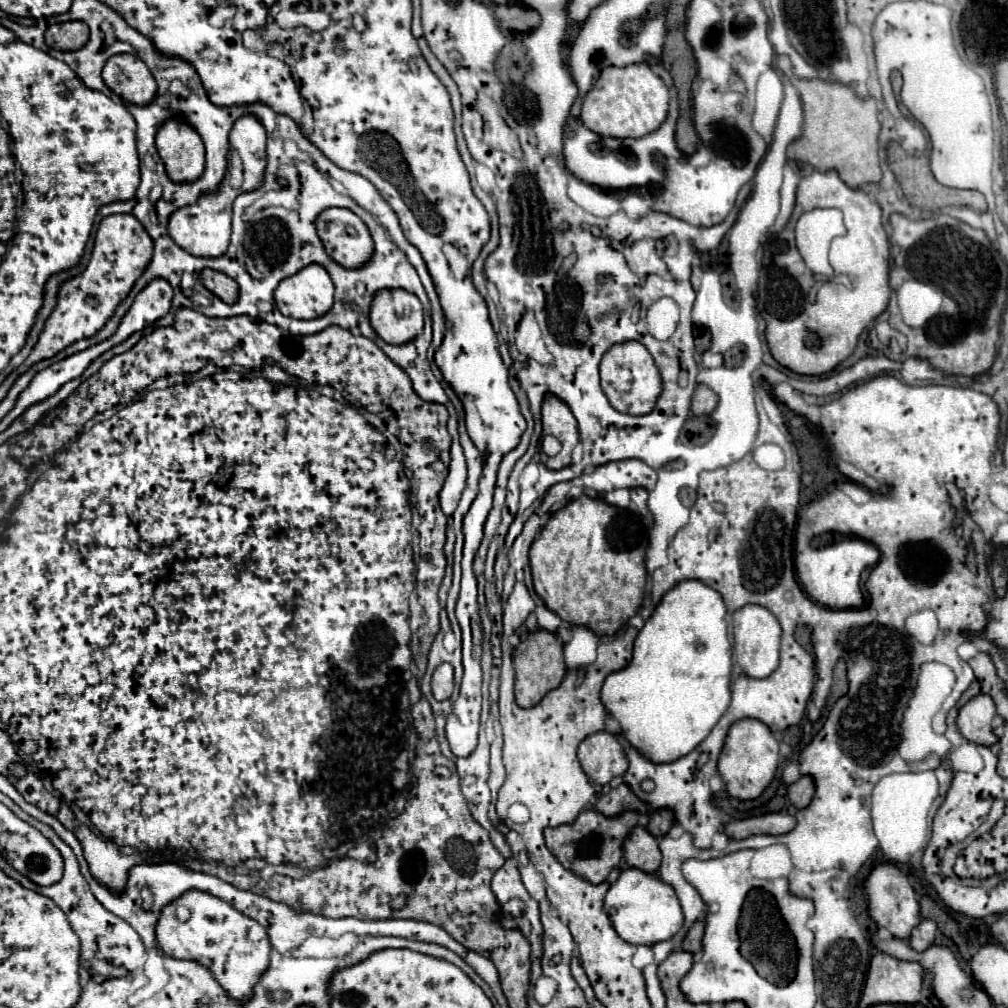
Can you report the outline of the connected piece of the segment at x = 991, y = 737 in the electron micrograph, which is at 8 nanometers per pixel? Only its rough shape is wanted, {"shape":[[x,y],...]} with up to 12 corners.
{"shape":[[976,695],[960,707],[958,731],[970,743],[992,747],[992,697]]}

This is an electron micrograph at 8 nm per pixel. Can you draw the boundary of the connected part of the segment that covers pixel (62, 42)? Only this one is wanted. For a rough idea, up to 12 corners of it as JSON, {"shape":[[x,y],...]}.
{"shape":[[82,21],[50,25],[45,42],[56,51],[76,51],[90,35]]}

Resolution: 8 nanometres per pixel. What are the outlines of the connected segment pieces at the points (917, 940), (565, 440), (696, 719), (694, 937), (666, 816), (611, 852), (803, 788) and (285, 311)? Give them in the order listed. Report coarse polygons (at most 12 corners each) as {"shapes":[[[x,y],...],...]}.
{"shapes":[[[922,919],[908,943],[924,951],[934,943],[936,923]],[[548,395],[542,405],[544,433],[562,451],[540,461],[552,471],[572,463],[578,427],[568,405]],[[668,591],[602,703],[648,761],[730,705],[726,605]],[[696,921],[682,949],[696,955],[702,949],[704,923]],[[658,809],[650,815],[648,833],[664,837],[674,825],[670,809]],[[582,811],[546,829],[546,847],[586,881],[604,883],[638,813]],[[800,777],[788,787],[788,801],[796,809],[808,807],[814,797],[810,777]],[[322,265],[280,281],[282,315],[314,319],[334,301]]]}

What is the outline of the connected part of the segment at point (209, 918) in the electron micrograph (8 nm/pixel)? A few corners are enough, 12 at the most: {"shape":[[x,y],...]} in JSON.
{"shape":[[190,889],[166,907],[156,943],[208,967],[248,999],[268,967],[264,927]]}

